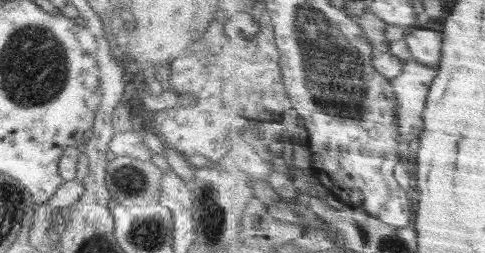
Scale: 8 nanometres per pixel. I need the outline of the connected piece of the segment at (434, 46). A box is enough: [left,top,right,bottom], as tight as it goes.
[404,26,445,66]

